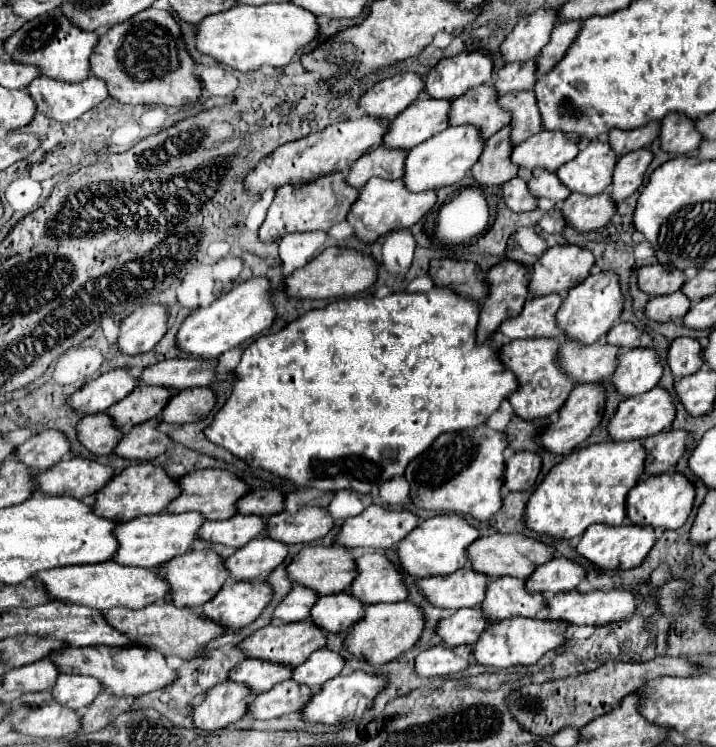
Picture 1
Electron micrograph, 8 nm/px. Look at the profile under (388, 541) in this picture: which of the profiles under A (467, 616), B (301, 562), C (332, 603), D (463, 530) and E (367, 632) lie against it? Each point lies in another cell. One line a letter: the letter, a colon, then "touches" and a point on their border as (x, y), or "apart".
A: apart
B: touches (341, 545)
C: apart
D: touches (407, 535)
E: apart

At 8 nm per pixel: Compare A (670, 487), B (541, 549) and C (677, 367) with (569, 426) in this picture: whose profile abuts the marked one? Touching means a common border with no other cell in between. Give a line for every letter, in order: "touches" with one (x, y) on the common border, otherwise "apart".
A: apart
B: apart
C: apart

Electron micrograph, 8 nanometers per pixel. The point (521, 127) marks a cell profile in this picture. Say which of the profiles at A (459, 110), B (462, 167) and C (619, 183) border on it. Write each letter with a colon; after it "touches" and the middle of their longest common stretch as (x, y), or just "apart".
A: touches (505, 108)
B: apart
C: apart

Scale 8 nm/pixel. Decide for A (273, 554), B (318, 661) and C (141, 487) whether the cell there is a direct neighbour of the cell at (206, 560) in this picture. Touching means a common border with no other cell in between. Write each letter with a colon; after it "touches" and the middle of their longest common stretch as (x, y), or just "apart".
A: touches (226, 568)
B: apart
C: apart

